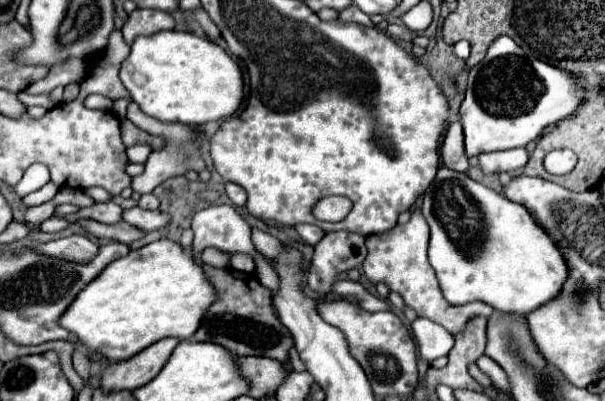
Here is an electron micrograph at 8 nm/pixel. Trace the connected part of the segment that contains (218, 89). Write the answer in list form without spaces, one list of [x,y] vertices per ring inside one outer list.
[[[158,31],[154,35],[140,35],[130,47],[128,59],[122,63],[120,81],[128,89],[134,103],[158,121],[178,121],[186,125],[202,125],[230,117],[242,103],[242,71],[238,63],[216,43],[196,37],[186,31]]]

